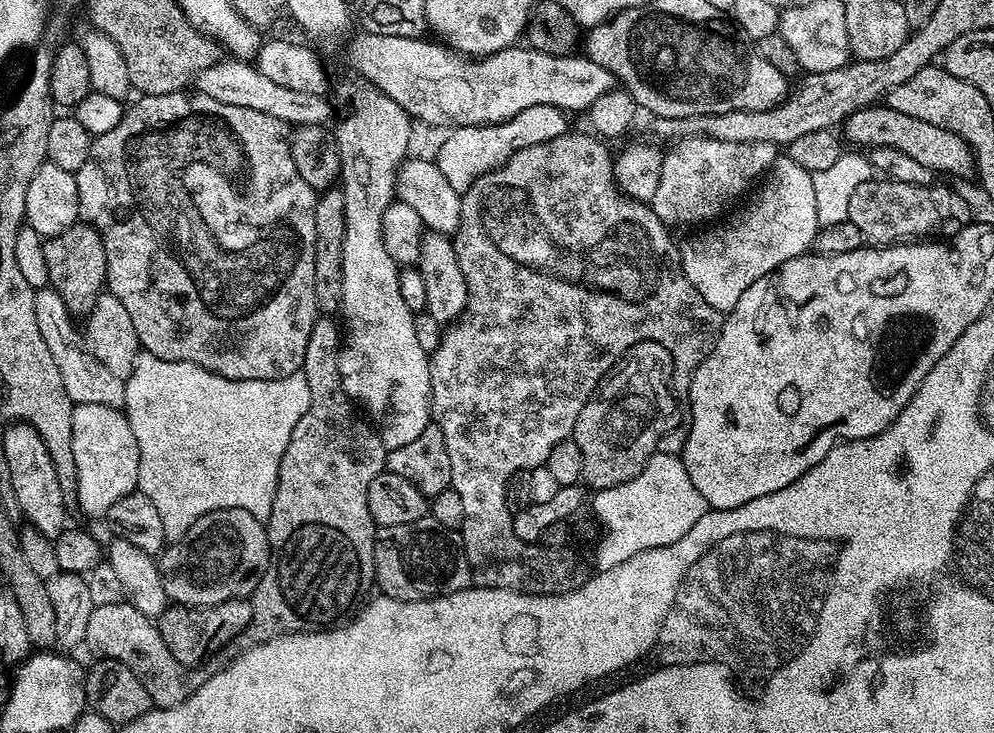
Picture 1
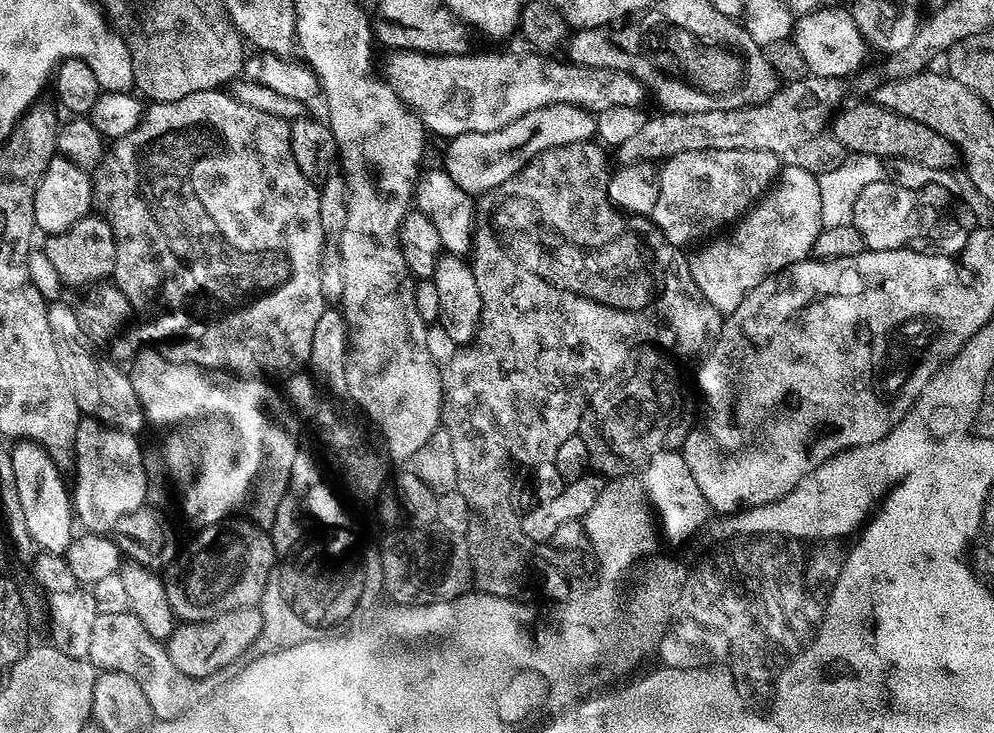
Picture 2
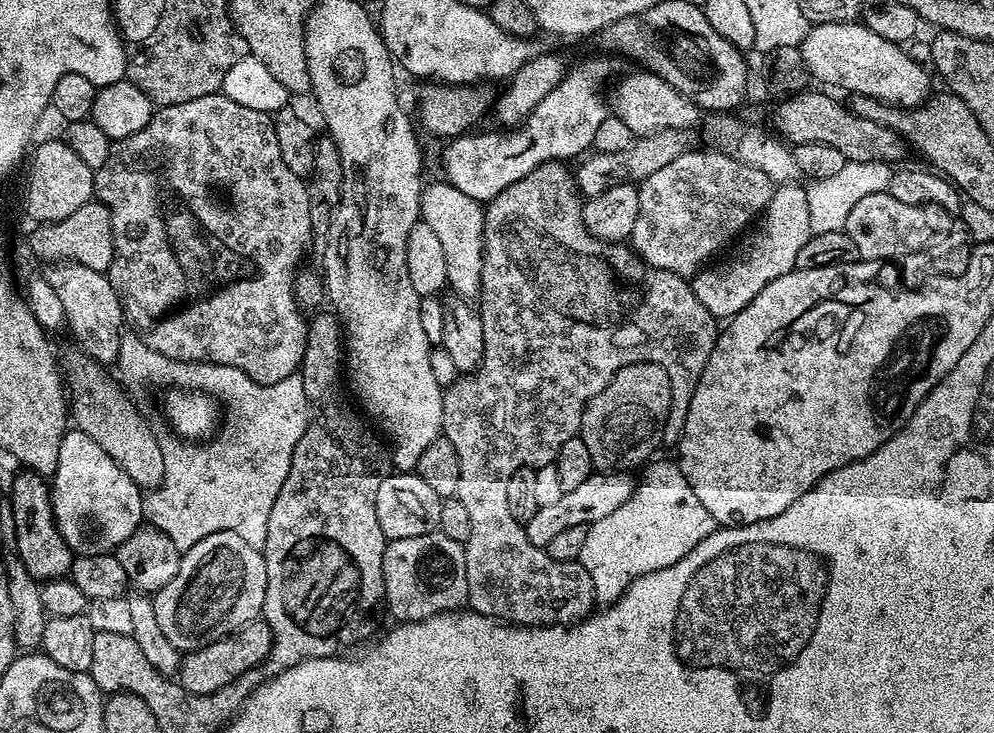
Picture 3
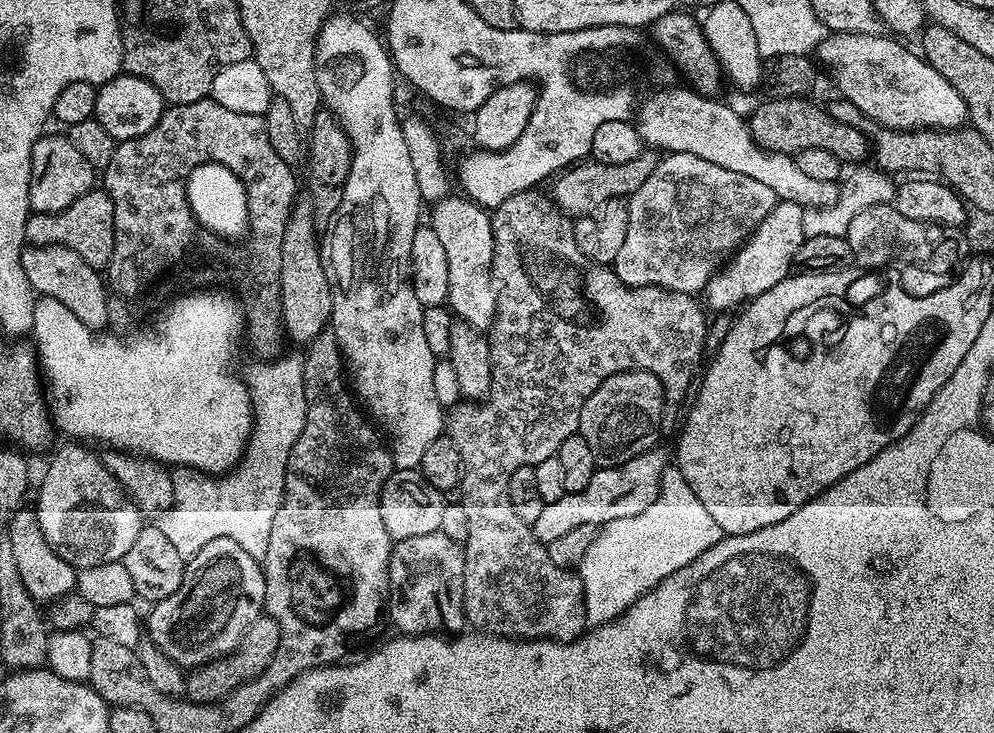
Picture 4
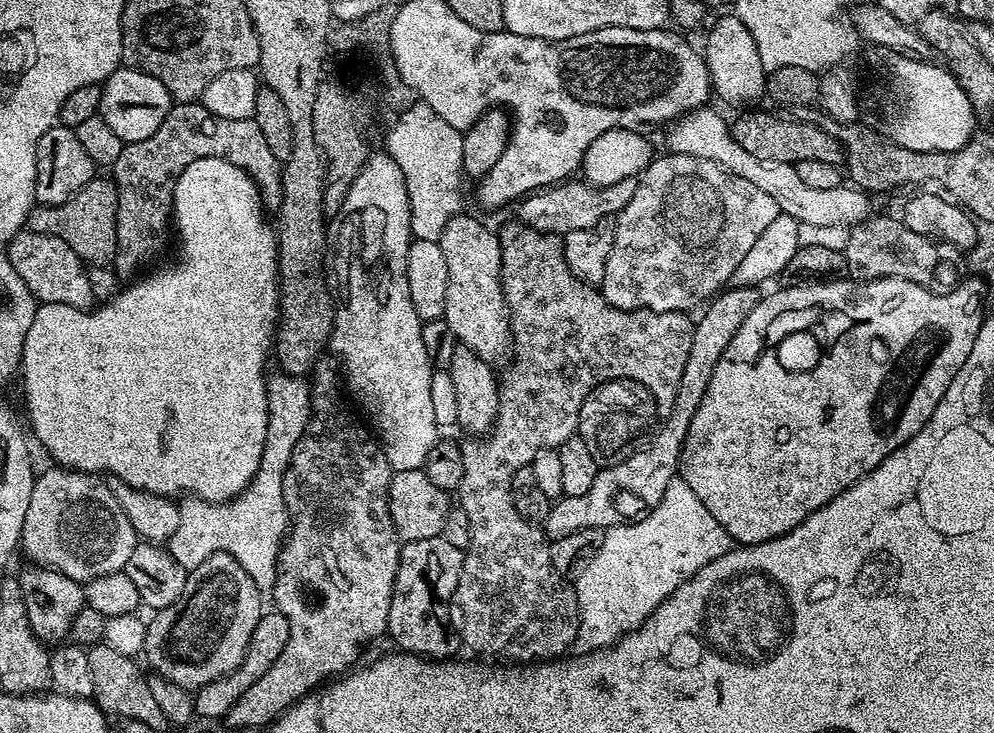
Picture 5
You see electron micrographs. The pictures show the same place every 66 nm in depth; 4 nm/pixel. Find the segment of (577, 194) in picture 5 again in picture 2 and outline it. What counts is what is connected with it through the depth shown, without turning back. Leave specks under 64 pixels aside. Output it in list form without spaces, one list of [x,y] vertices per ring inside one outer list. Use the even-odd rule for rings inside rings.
[[[809,75],[807,79],[794,80],[785,83],[766,102],[761,104],[751,104],[745,108],[735,108],[734,110],[710,110],[709,112],[664,112],[656,116],[653,120],[644,120],[638,131],[626,142],[622,142],[615,149],[618,161],[624,164],[634,164],[637,162],[663,162],[672,156],[677,156],[683,152],[693,152],[694,150],[706,150],[718,148],[720,150],[754,150],[755,152],[774,152],[777,154],[791,153],[810,134],[810,130],[815,129],[816,122],[829,115],[828,108],[835,109],[836,103],[840,100],[839,79],[824,79],[822,77]]]

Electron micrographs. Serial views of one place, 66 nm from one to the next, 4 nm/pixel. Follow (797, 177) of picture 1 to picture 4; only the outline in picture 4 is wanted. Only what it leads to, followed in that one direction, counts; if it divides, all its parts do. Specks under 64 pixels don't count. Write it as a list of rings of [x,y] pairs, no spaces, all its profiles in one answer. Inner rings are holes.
[[[792,201],[777,202],[774,210],[766,214],[763,222],[734,253],[732,259],[710,278],[702,293],[706,304],[708,299],[707,307],[712,307],[716,314],[724,314],[727,308],[743,306],[755,296],[766,294],[770,286],[778,286],[778,282],[785,280],[793,271],[794,254],[798,254],[798,246],[802,246],[805,238],[802,226],[804,213],[805,209]]]

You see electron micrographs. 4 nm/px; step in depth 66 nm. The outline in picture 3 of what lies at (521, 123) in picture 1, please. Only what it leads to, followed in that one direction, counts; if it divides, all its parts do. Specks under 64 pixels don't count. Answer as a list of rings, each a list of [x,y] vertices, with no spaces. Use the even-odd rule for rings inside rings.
[[[584,60],[573,68],[571,65],[560,84],[538,102],[522,126],[501,133],[461,134],[449,139],[444,148],[447,183],[460,188],[462,194],[470,194],[470,198],[487,202],[502,194],[506,186],[526,178],[526,174],[533,172],[539,164],[551,160],[568,162],[571,156],[587,153],[595,145],[598,126],[602,126],[610,114],[605,93],[604,96],[600,93],[607,76],[608,68],[600,60]]]

